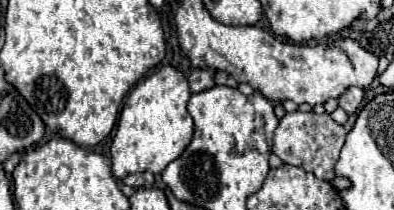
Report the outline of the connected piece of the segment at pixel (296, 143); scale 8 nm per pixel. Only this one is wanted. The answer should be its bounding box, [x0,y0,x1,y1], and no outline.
[272,111,346,181]

